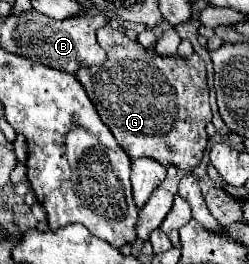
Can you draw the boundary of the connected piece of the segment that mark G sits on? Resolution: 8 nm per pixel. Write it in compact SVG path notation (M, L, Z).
M107 27L97 31L97 39L107 53L107 61L103 65L81 67L75 71L75 77L87 91L101 121L111 129L117 143L125 149L125 153L131 159L153 157L163 167L175 165L177 169L189 173L193 167L201 163L209 141L205 133L205 125L211 121L211 107L209 107L209 87L205 81L203 59L197 53L193 53L187 59L179 55L175 57L149 55L145 47L141 47L137 41L131 41L121 31L107 29Z

